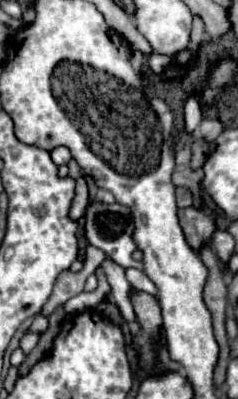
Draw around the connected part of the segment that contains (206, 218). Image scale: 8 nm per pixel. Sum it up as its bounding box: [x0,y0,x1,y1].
[179,208,215,250]

